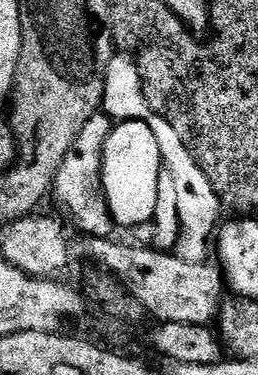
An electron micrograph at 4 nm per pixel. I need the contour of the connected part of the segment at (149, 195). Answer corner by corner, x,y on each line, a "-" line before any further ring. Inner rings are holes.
125,121
112,128
109,143
101,150
101,188
116,226
148,224
154,218
158,177
164,167
157,135
143,121

